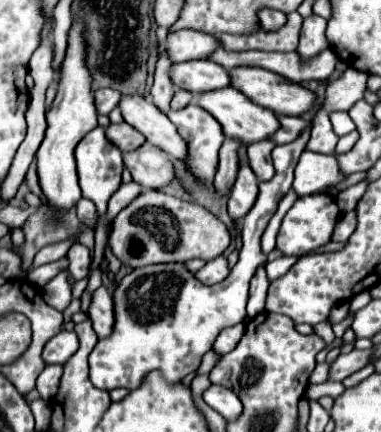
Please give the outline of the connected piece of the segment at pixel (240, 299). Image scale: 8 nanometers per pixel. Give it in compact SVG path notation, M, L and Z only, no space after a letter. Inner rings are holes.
M304 131L304 135L298 135L296 141L288 143L288 145L274 147L272 159L274 159L274 167L276 167L276 177L268 183L260 183L258 199L256 199L252 211L242 219L242 249L240 249L238 263L234 265L234 269L230 271L230 275L222 283L216 283L214 287L206 287L200 281L196 281L196 277L182 263L162 263L162 265L140 267L140 269L134 269L132 273L128 273L118 283L118 287L114 289L114 305L116 305L114 333L108 339L100 339L90 355L90 379L95 387L106 391L122 387L132 391L132 389L142 385L144 377L150 371L156 371L156 369L162 371L162 375L168 383L178 383L188 373L198 369L202 355L212 349L214 339L218 337L218 333L224 327L232 327L232 325L242 323L246 319L250 279L254 277L256 269L266 261L266 255L260 249L260 237L262 237L268 221L276 213L278 201L292 187L292 173L294 173L298 157L304 151L308 139L310 139L310 131Z

